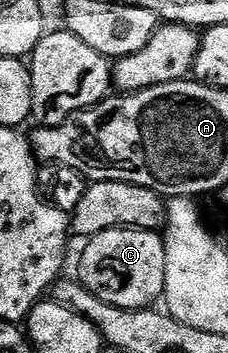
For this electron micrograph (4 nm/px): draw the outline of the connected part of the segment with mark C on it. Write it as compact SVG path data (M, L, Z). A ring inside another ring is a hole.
M103 230L86 239L84 246L87 247L79 258L78 281L89 288L93 296L101 296L105 304L130 310L145 310L154 307L164 297L166 244L162 233L153 230Z

